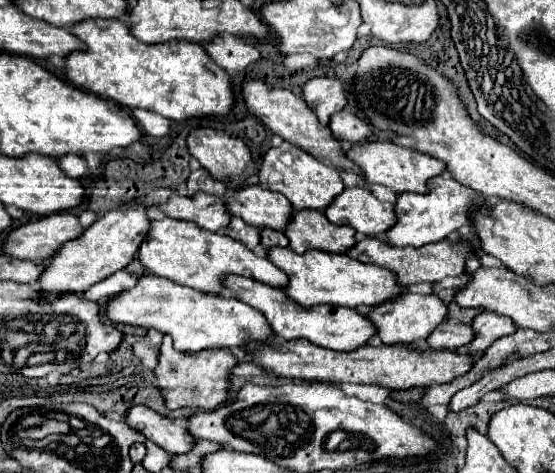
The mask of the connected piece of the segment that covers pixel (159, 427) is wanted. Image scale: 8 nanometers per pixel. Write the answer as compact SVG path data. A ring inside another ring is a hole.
M134 405L130 407L126 415L126 423L140 431L150 441L158 443L162 449L166 449L170 455L182 455L192 449L196 439L188 433L184 425L178 425L176 421L158 415L150 407Z

